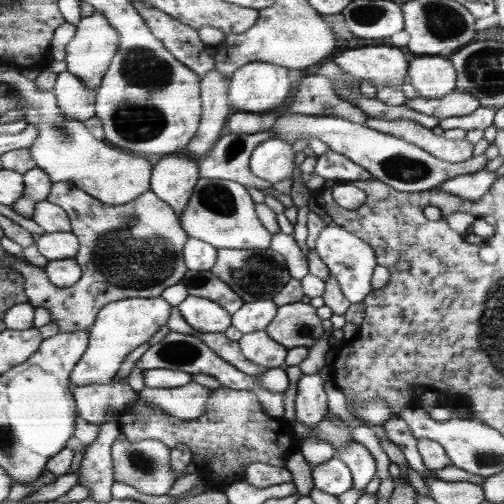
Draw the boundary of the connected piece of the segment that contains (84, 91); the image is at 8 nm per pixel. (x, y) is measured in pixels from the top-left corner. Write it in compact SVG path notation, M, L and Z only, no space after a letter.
M64 72L58 77L54 89L67 117L86 122L97 115L98 90L89 90L78 75Z

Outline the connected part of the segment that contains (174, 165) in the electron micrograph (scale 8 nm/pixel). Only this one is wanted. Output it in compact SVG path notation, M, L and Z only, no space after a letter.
M188 152L165 155L155 165L151 190L167 200L182 216L203 178L200 159Z

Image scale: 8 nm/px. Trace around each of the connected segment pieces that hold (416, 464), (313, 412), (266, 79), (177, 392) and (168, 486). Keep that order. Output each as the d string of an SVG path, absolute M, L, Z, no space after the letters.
M392 416L382 426L387 430L387 438L403 450L405 459L412 470L416 470L418 474L427 474L427 476L437 478L435 471L424 466L421 454L417 449L418 440L412 436L403 418Z
M318 373L304 374L297 383L296 420L306 425L318 424L328 414L324 380Z
M262 60L236 70L230 81L230 103L236 110L272 110L276 106L282 106L288 94L286 68Z
M194 381L178 388L152 388L148 386L141 391L140 396L159 406L171 416L192 420L201 418L208 413L213 391Z
M158 439L118 440L113 446L116 480L135 486L146 494L164 496L169 494L176 481L183 476L172 468L172 448Z

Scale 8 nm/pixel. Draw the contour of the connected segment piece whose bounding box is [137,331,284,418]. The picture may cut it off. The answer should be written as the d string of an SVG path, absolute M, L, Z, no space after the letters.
M172 331L168 338L164 338L160 344L152 346L150 350L137 362L137 366L145 368L145 370L152 369L179 369L184 372L192 374L208 374L214 376L223 385L229 386L231 389L248 390L253 392L263 402L264 409L272 416L280 417L284 415L283 393L273 393L266 390L255 379L255 376L244 374L235 366L232 366L225 358L222 358L216 351L214 351L207 343L202 341L199 337L183 334Z

